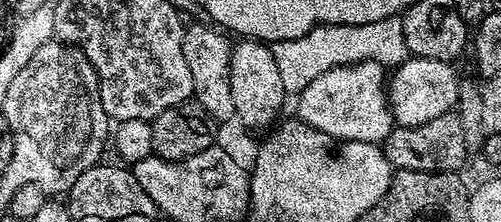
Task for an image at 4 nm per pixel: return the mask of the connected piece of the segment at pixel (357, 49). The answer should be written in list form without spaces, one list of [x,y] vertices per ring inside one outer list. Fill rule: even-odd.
[[[401,16],[383,18],[366,24],[318,24],[303,38],[279,40],[272,45],[275,63],[286,93],[300,94],[319,74],[344,64],[358,64],[361,60],[378,60],[383,66],[396,66],[408,60],[411,53],[403,34]]]

